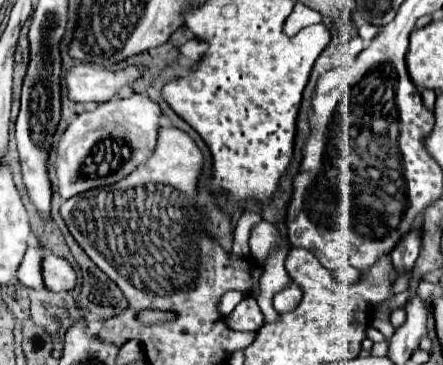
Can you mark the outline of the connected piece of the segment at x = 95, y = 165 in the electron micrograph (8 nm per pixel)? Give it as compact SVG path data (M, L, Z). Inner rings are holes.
M135 93L127 99L111 99L99 103L93 111L83 111L65 129L57 145L57 191L61 199L69 199L93 187L113 185L127 177L137 165L147 161L155 149L159 133L161 109L147 95Z

